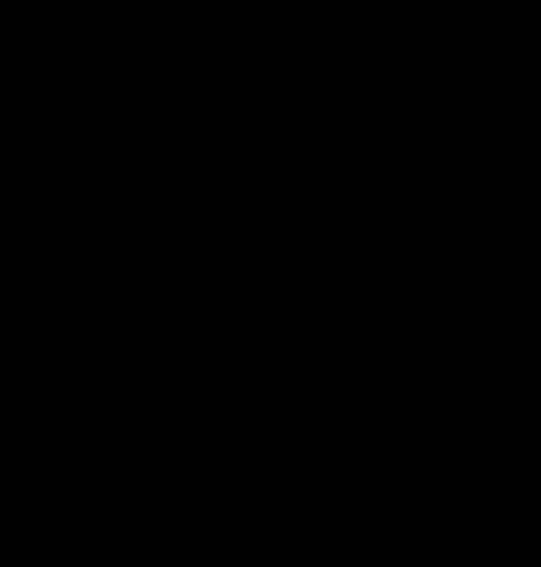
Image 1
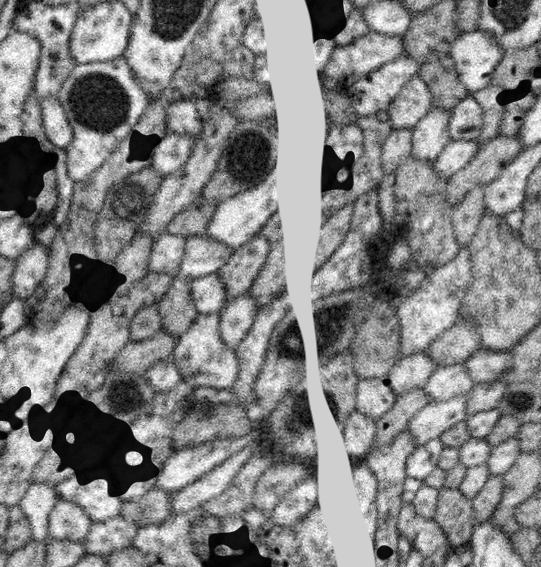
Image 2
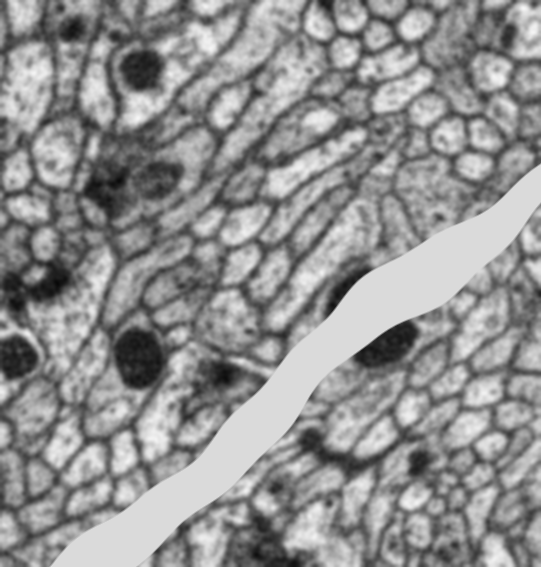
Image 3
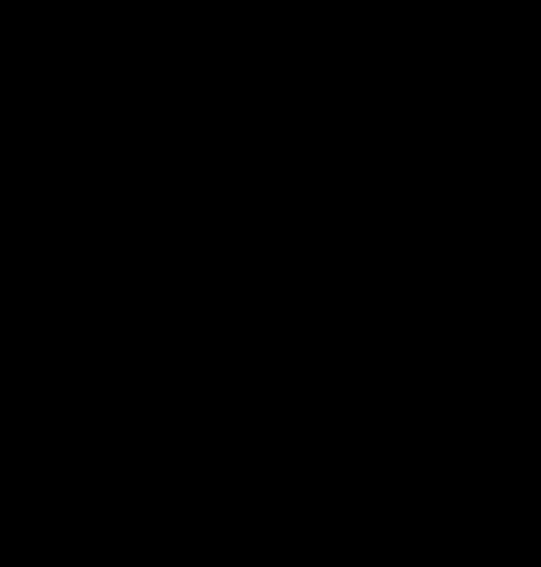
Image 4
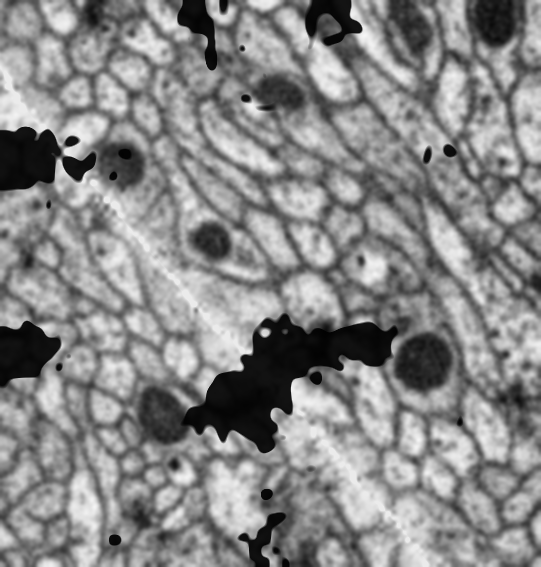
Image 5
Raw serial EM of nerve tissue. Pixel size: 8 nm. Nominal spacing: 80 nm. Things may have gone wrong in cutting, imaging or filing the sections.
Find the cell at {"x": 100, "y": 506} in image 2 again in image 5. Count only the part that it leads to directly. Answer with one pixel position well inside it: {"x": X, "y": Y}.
{"x": 413, "y": 439}

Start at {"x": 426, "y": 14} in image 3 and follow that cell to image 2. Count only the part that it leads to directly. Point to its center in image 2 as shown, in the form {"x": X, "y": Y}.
{"x": 387, "y": 17}

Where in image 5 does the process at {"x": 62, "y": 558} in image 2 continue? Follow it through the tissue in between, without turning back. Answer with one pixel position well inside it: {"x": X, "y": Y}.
{"x": 437, "y": 478}

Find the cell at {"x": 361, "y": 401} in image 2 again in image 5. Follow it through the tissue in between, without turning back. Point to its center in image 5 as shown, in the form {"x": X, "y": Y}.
{"x": 180, "y": 357}

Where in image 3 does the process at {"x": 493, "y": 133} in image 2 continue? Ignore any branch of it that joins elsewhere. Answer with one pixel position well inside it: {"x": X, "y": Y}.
{"x": 502, "y": 109}

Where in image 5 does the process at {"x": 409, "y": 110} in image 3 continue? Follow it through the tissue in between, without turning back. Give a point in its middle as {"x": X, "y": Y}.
{"x": 134, "y": 72}

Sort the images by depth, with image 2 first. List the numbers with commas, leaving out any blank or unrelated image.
2, 3, 5

